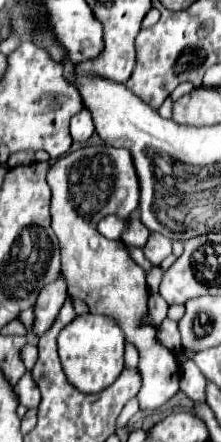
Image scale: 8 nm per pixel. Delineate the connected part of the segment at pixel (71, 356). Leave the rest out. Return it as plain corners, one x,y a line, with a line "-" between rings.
78,315
58,335
58,355
68,383
82,393
98,393
110,387
124,369
124,333
114,319
106,315

